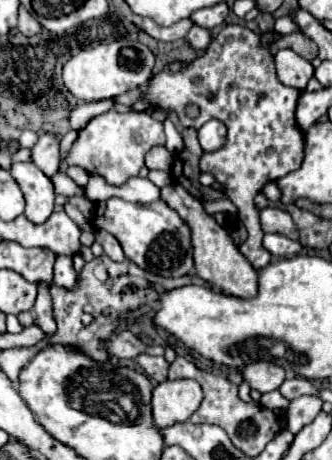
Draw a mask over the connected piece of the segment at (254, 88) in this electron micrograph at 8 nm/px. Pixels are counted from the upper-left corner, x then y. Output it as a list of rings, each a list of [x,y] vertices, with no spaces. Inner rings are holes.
[[[225,26],[221,34],[209,44],[205,56],[193,60],[191,64],[183,62],[173,62],[167,64],[157,76],[153,76],[151,86],[149,86],[149,100],[153,100],[159,108],[165,110],[175,110],[183,122],[183,126],[195,126],[201,128],[203,122],[211,118],[219,118],[221,122],[227,124],[227,144],[215,152],[205,152],[201,156],[201,172],[209,172],[215,176],[217,182],[225,184],[225,194],[227,198],[237,206],[239,218],[245,224],[249,236],[247,240],[239,246],[239,252],[251,262],[255,270],[263,270],[271,262],[271,254],[263,248],[263,230],[259,224],[259,210],[253,204],[253,198],[259,194],[263,184],[277,180],[293,170],[297,170],[303,162],[303,132],[295,124],[295,104],[299,98],[299,90],[283,86],[275,74],[275,62],[273,56],[269,54],[269,48],[259,46],[259,36],[253,34],[247,28],[241,26]],[[195,104],[199,108],[197,118],[187,116],[187,106]]]

